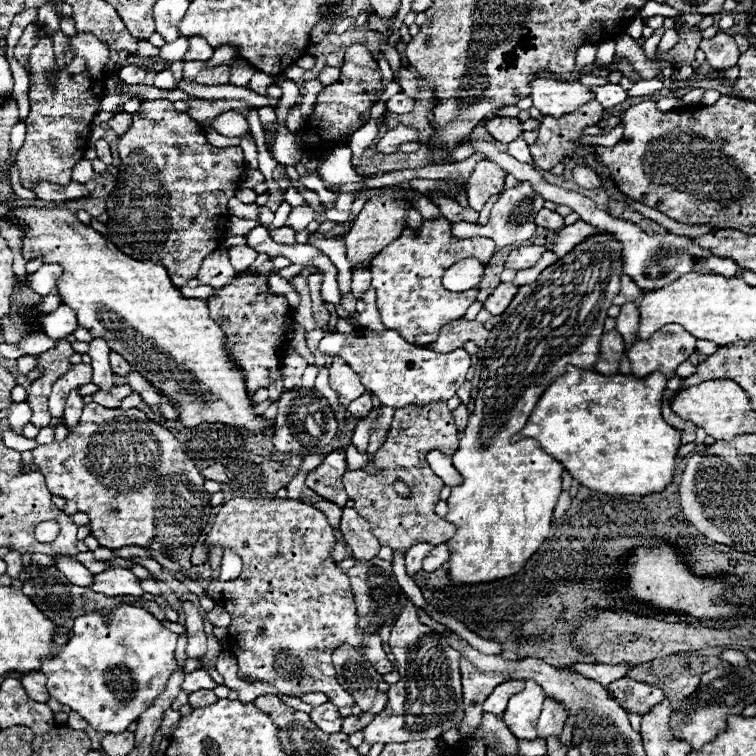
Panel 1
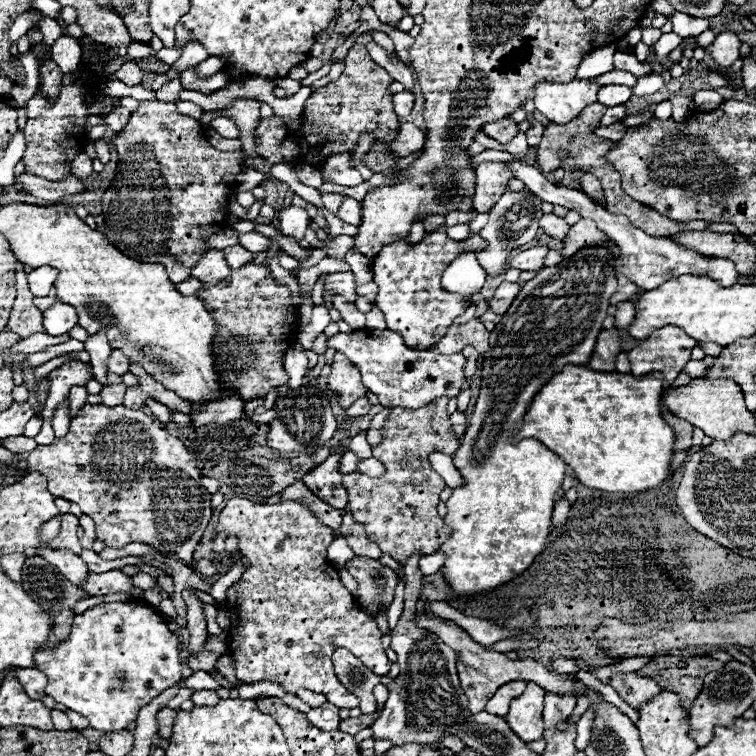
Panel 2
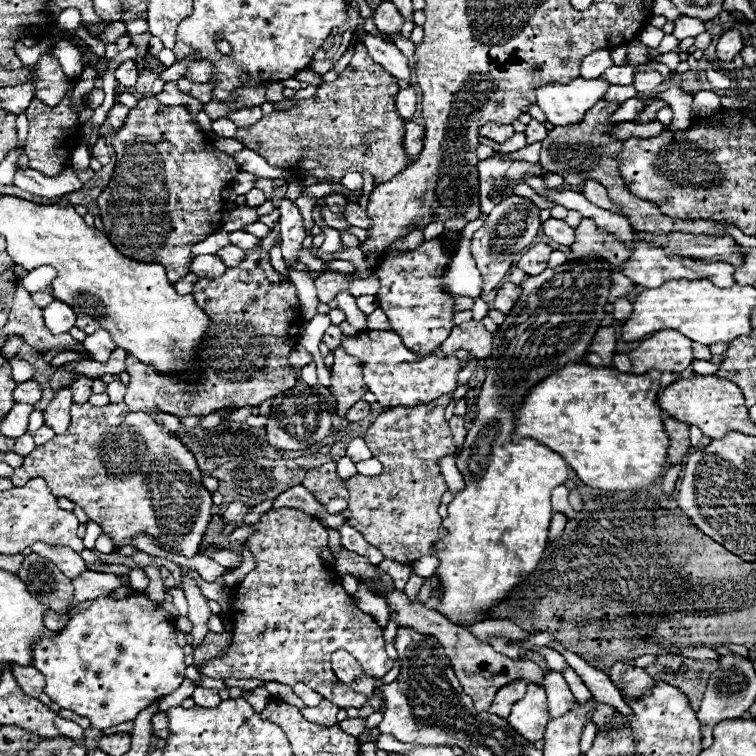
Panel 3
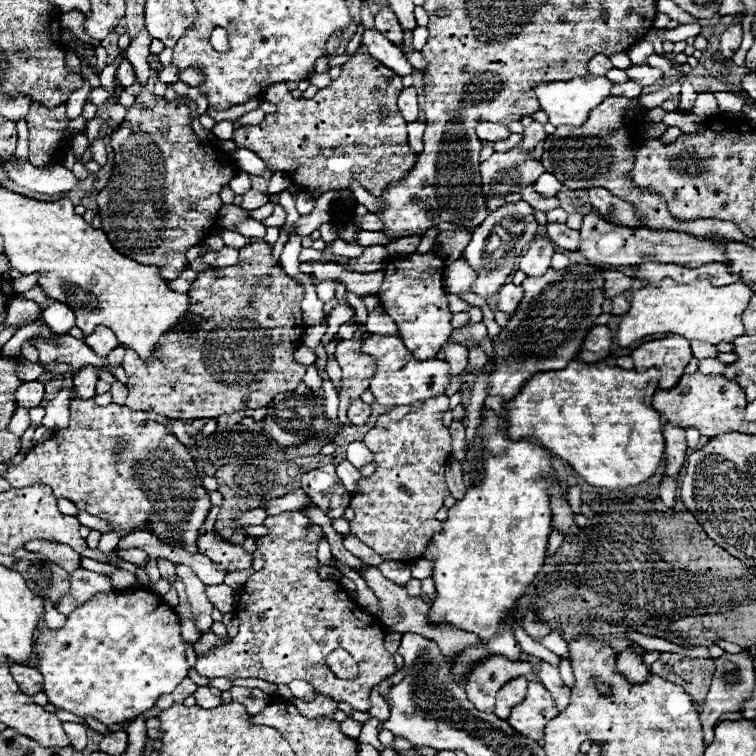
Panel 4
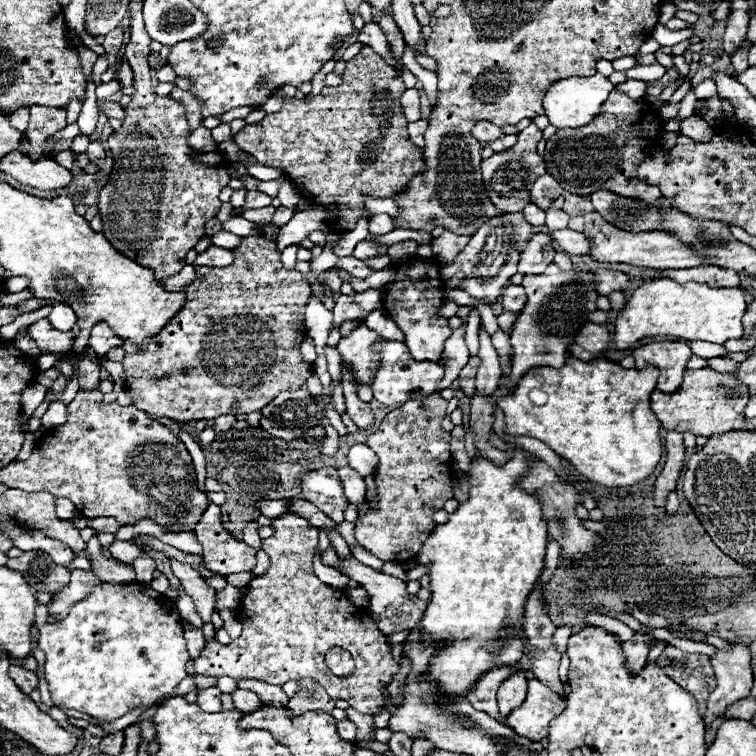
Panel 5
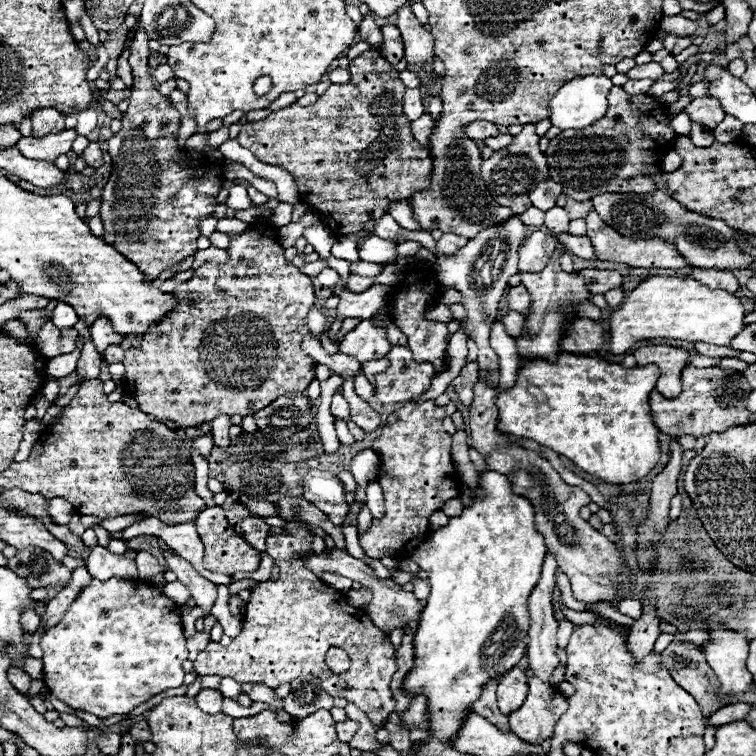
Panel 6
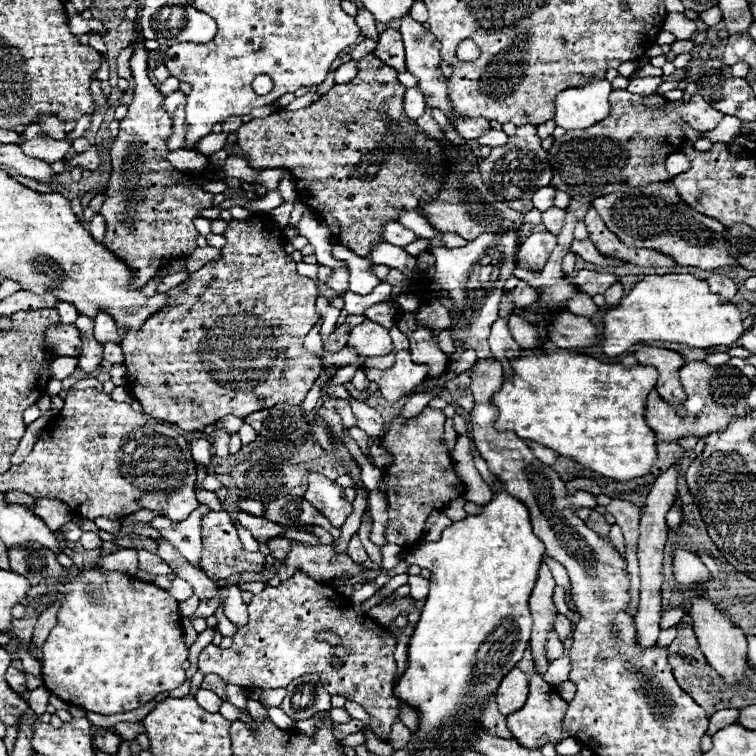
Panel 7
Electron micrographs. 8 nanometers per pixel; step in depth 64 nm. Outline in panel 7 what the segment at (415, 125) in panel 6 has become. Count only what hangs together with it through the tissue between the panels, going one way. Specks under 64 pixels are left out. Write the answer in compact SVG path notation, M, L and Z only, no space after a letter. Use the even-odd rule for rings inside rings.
M426 108L424 116L420 116L420 118L416 120L416 126L418 126L418 130L420 130L422 134L426 134L428 138L442 138L442 130L440 130L438 122L432 118L430 112L432 112L432 108Z

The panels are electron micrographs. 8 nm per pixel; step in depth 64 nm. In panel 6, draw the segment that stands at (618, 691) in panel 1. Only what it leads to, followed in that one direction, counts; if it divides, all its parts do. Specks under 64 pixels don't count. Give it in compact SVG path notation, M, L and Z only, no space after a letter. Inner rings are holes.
M646 604L642 608L642 618L634 622L634 626L630 628L628 642L626 642L626 648L634 656L634 660L640 662L644 656L652 652L654 642L660 636L658 622L660 618L656 616L656 608L652 604Z

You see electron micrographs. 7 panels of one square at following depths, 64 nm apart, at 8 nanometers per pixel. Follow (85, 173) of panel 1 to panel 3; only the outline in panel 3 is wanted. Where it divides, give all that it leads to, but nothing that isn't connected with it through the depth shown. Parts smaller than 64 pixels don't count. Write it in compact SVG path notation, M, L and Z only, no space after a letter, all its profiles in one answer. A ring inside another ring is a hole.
M82 142L80 146L78 146L78 150L74 150L74 154L72 154L72 170L74 172L78 172L78 170L88 170L90 168L90 152L88 152L88 148L86 148L86 144Z

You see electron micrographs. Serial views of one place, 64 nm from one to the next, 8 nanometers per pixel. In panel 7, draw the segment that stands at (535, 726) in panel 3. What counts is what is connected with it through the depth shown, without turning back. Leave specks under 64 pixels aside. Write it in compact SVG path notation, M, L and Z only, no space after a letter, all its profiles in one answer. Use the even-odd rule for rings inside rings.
M534 674L530 678L528 700L520 710L516 710L508 716L508 728L510 728L512 736L518 742L522 742L522 746L526 746L526 748L540 748L546 742L558 744L560 740L568 738L568 734L562 732L562 718L564 718L566 710L568 710L568 702L558 696L556 688L550 686L548 682L544 682L544 678L540 674Z

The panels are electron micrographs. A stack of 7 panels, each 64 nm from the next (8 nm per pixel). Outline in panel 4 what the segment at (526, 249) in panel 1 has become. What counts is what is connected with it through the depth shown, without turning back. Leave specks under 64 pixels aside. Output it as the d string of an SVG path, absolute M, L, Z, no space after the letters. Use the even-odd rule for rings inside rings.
M536 238L534 244L528 248L528 252L520 258L518 270L522 270L526 276L544 274L550 268L552 254L554 254L554 244L548 238Z

